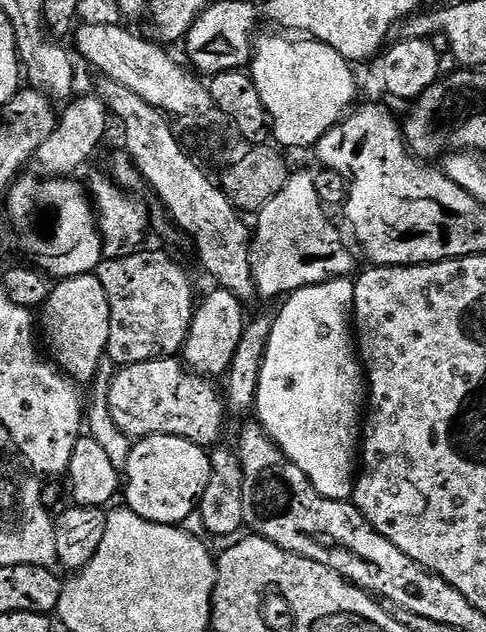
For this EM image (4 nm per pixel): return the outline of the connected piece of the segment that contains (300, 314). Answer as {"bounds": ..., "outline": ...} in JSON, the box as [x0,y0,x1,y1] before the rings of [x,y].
{"bounds":[255,277,367,501],"outline":[[[336,277],[334,281],[324,281],[318,285],[308,285],[297,289],[294,293],[284,298],[281,310],[276,310],[273,318],[274,327],[270,333],[269,342],[266,345],[265,357],[261,363],[261,374],[259,375],[258,391],[256,397],[255,416],[262,429],[269,437],[311,479],[315,491],[327,499],[336,501],[347,501],[352,498],[353,486],[355,484],[355,466],[359,461],[359,430],[363,425],[363,410],[367,405],[367,374],[361,364],[360,356],[355,355],[355,329],[351,324],[353,319],[353,281],[349,277]]]}

